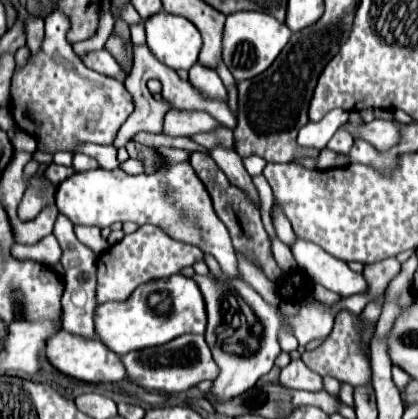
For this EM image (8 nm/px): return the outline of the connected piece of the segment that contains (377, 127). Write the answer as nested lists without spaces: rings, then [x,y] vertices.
[[[374,119],[370,123],[360,123],[360,125],[352,125],[348,121],[344,127],[348,129],[348,133],[354,139],[364,139],[364,141],[372,143],[378,151],[386,151],[388,147],[396,145],[400,139],[400,129],[394,121]]]

